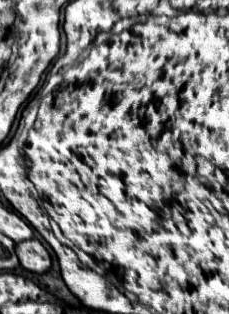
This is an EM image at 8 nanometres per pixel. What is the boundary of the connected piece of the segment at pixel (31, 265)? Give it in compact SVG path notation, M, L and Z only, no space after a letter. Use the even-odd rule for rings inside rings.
M28 239L22 243L16 243L16 255L20 259L20 265L26 271L46 273L50 269L50 255L38 239Z

